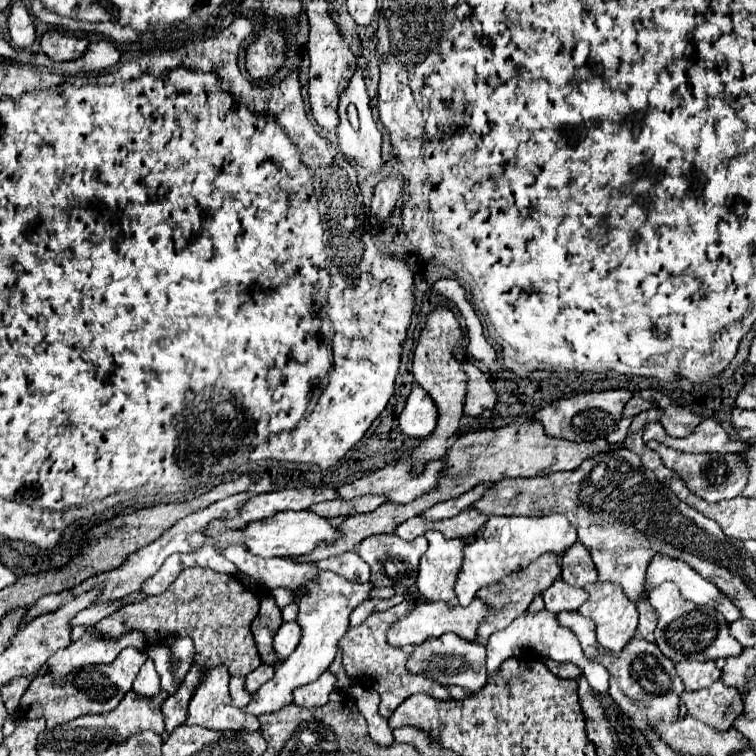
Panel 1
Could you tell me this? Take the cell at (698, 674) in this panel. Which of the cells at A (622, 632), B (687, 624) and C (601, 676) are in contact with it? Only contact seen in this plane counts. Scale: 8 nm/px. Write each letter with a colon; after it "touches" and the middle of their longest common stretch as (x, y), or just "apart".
A: apart
B: touches (695, 660)
C: apart

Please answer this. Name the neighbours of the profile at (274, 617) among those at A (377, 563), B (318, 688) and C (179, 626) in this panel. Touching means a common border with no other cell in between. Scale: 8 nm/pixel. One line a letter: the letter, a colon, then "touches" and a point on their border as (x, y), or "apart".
A: apart
B: apart
C: touches (252, 632)

